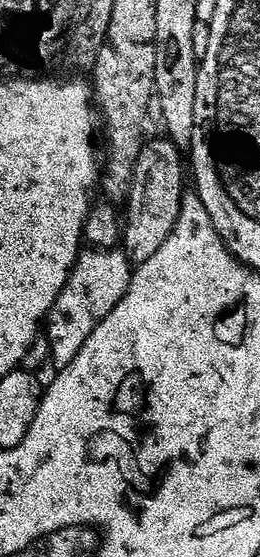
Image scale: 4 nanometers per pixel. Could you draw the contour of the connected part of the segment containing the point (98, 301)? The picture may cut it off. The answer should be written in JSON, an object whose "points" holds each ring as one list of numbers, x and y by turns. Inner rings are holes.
{"points":[[117,247,110,249,84,248,75,259,74,267,58,294,50,313,45,320,45,338,49,347,49,361,56,370,64,368,77,350,81,349,85,339,113,309,125,289,131,283,133,267,130,259]]}

